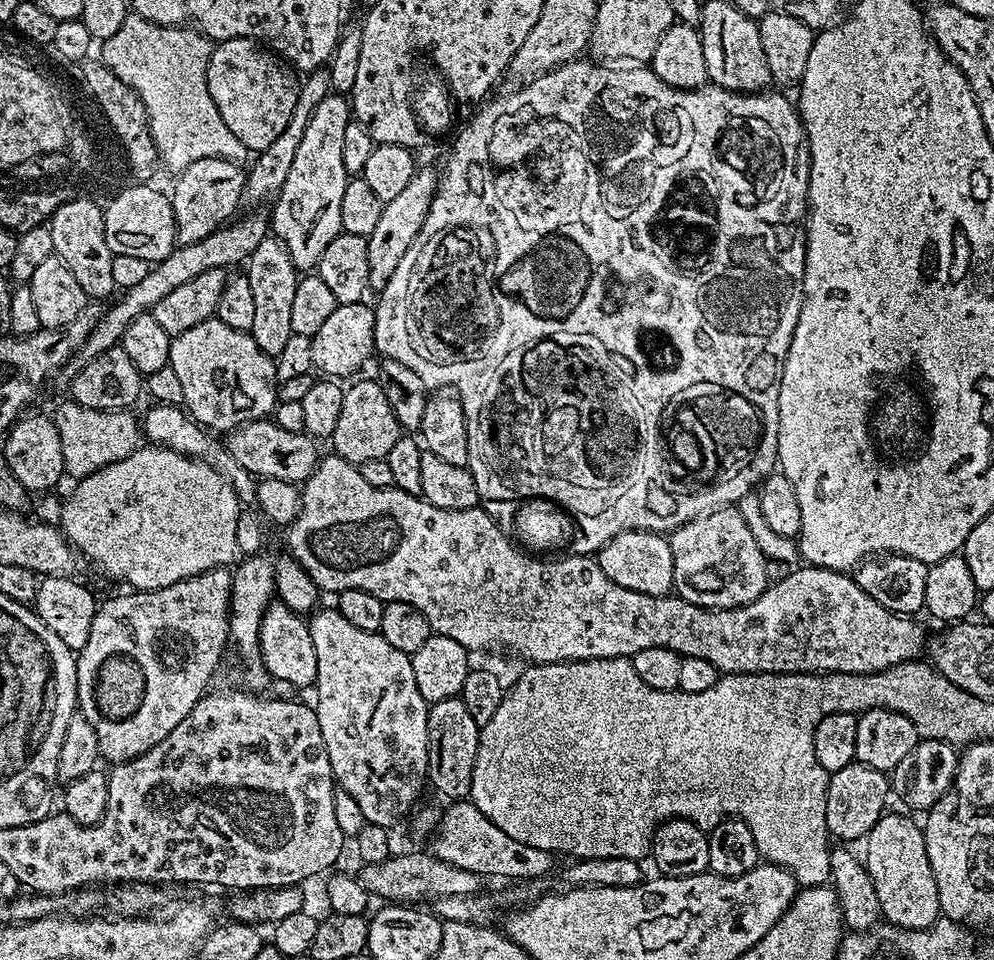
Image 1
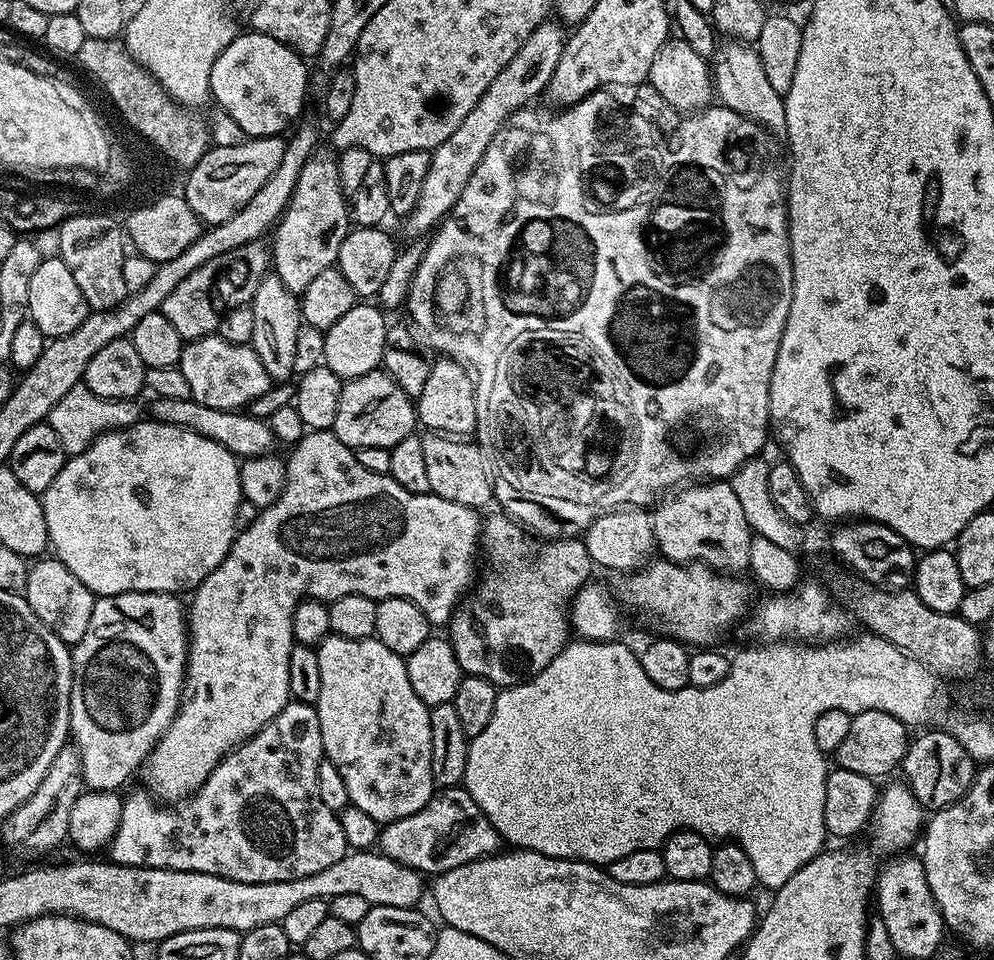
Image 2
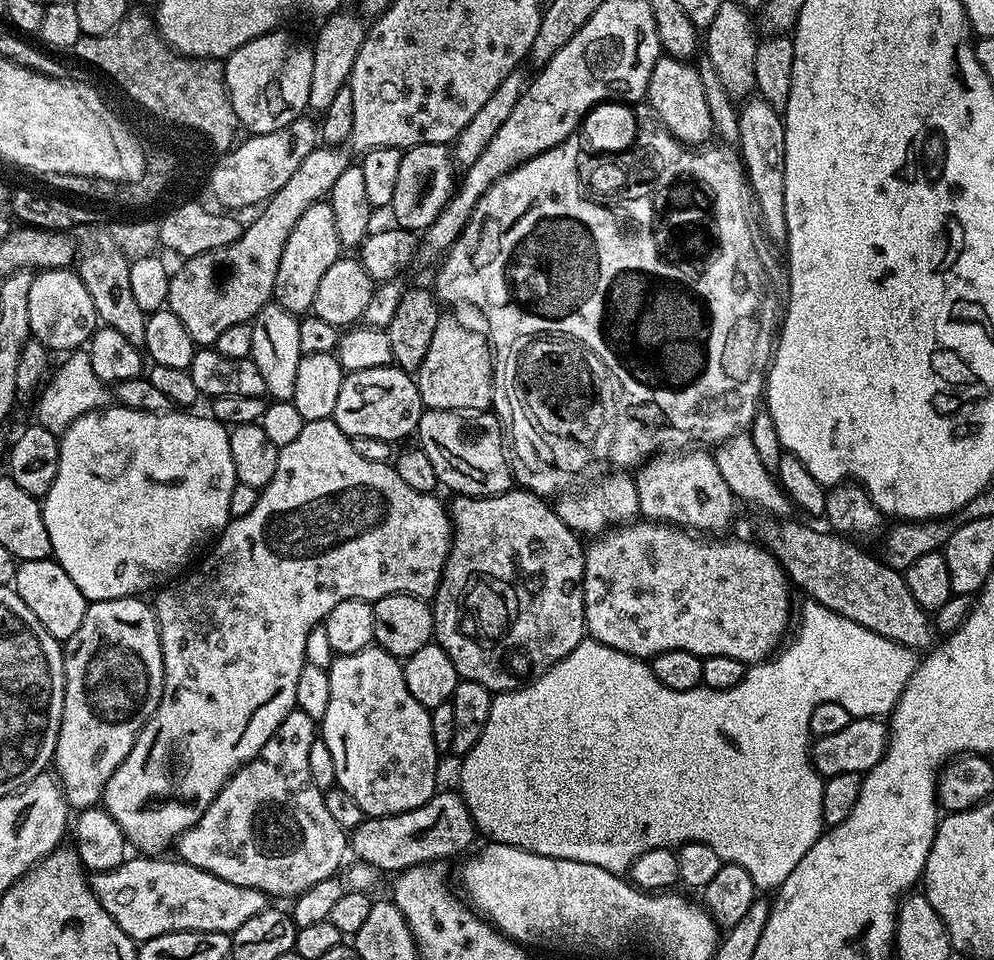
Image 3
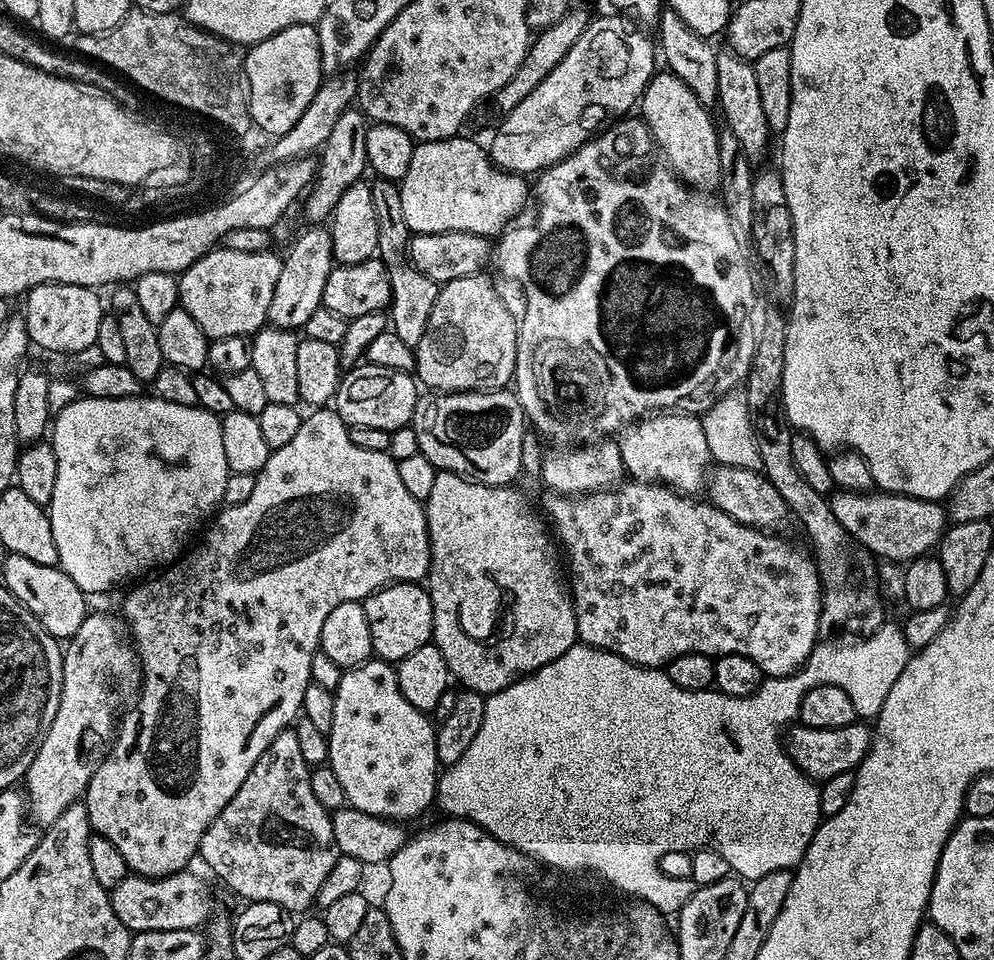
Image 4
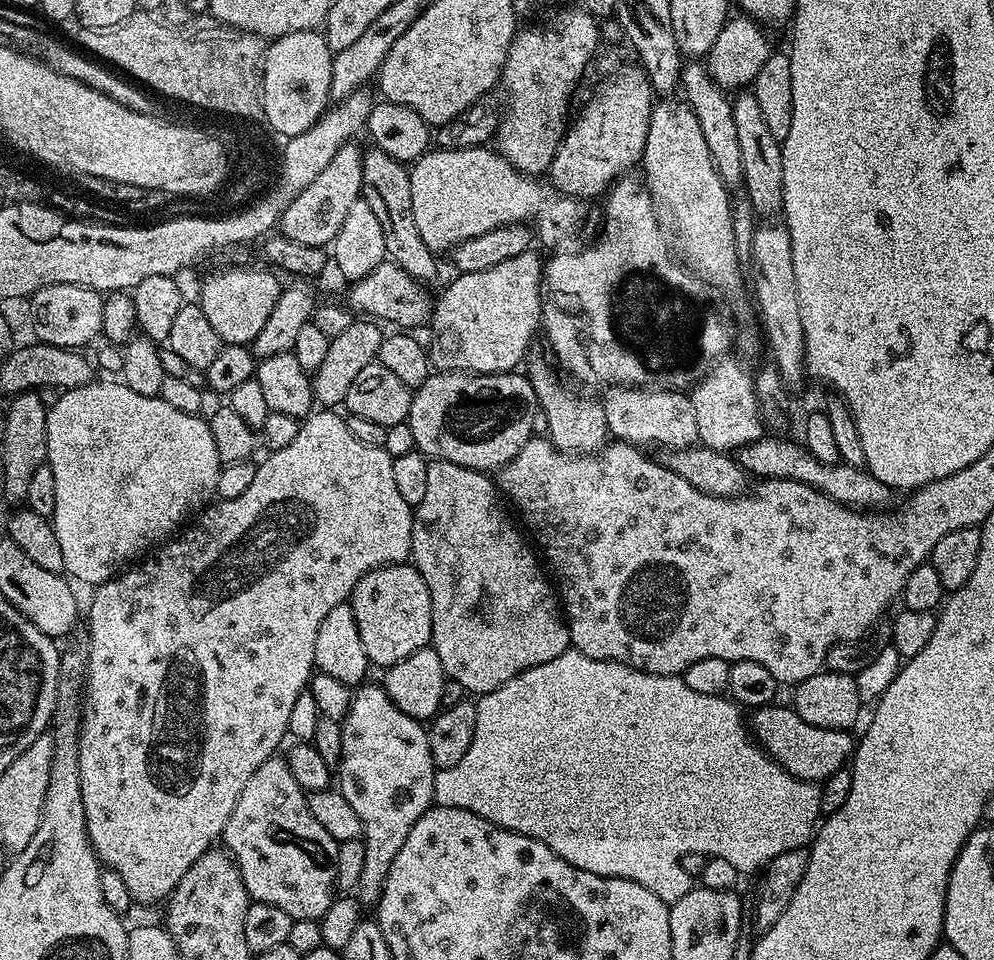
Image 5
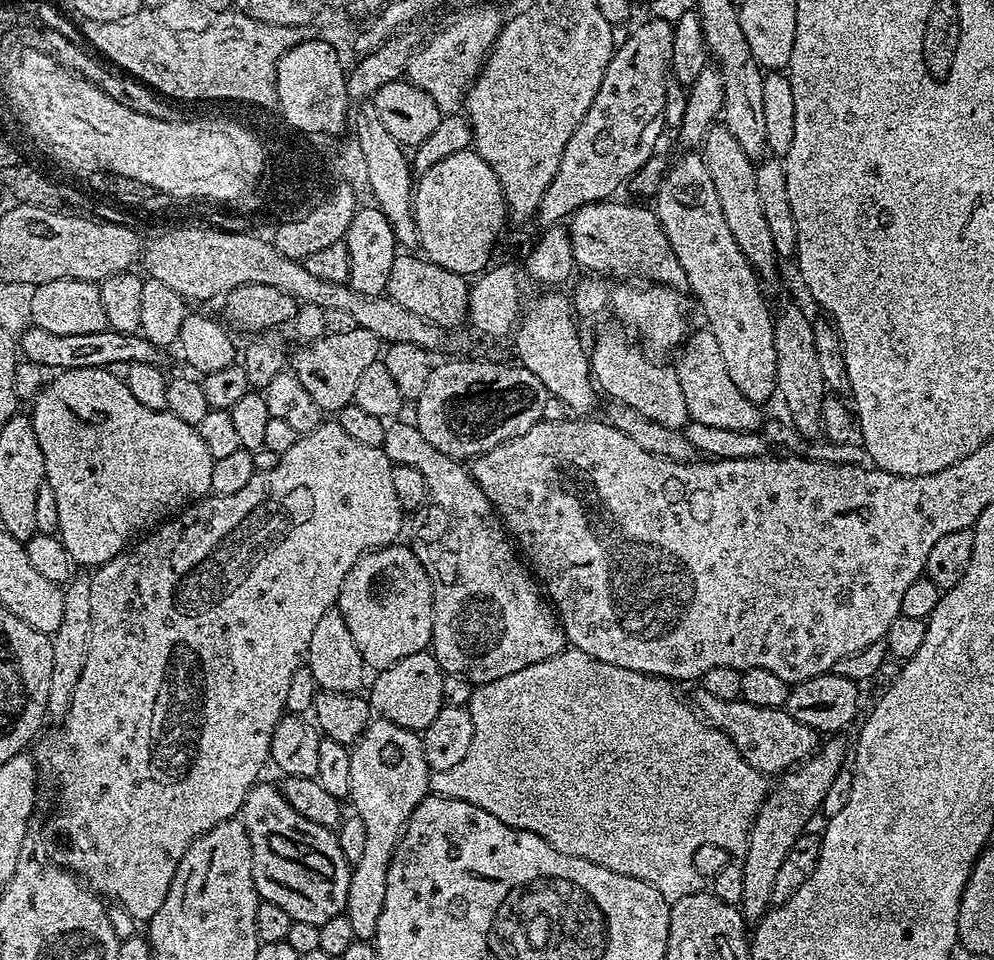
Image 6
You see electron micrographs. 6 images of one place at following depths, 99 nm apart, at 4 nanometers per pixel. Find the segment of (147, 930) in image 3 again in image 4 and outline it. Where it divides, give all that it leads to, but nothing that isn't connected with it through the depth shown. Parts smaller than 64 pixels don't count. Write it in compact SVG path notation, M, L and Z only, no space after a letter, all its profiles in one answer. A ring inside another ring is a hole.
M192 870L175 872L169 876L138 876L129 874L118 886L111 889L114 914L135 934L146 930L186 930L199 929L207 925L208 916L208 884Z

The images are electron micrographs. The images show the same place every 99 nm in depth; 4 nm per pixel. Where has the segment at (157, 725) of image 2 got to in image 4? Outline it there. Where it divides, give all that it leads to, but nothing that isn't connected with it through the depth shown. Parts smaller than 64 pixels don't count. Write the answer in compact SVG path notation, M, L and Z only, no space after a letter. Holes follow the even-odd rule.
M93 611L63 645L64 677L58 710L54 714L54 722L50 722L50 730L46 730L46 738L42 746L38 746L38 754L34 754L34 762L30 762L28 773L24 775L22 781L22 788L30 805L30 820L33 825L52 824L54 818L62 814L62 810L66 810L83 797L88 791L90 778L94 778L98 766L108 756L112 741L116 739L116 729L122 713L133 707L140 699L142 687L140 657L136 655L135 647L121 617L116 616L107 616L104 612Z

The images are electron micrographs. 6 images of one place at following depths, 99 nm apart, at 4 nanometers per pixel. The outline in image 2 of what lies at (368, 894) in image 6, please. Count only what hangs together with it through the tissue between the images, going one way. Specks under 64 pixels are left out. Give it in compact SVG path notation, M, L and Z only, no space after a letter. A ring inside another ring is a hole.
M330 634L321 644L315 645L315 649L318 658L318 678L322 678L322 690L318 694L318 702L315 705L322 730L322 746L325 757L337 767L342 781L345 782L351 807L366 810L366 814L370 814L370 818L377 820L381 826L422 810L422 806L426 806L426 802L430 802L434 794L432 771L430 770L430 708L422 702L422 698L418 698L418 694L414 694L414 686L410 686L410 674L405 657L394 654L390 646L386 646L375 638L355 640L354 638L342 638L335 634Z

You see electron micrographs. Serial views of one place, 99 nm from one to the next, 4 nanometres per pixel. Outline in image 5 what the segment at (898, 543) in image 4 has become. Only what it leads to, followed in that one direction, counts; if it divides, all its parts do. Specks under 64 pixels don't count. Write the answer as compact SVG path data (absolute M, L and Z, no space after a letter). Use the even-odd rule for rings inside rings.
M763 436L750 444L737 449L736 457L744 471L756 478L786 479L802 481L816 488L839 504L848 507L880 510L887 507L893 489L879 482L865 469L850 467L848 464L828 464L819 462L801 443Z

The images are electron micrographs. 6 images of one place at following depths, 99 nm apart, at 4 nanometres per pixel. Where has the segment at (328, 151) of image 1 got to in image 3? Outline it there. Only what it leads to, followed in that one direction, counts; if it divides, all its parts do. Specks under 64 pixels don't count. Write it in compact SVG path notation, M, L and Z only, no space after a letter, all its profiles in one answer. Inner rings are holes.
M321 202L310 206L310 210L306 210L298 222L294 222L294 230L290 230L290 238L286 238L286 250L282 250L282 262L278 262L275 303L281 304L288 312L307 313L318 291L318 282L322 282L322 274L326 274L326 270L330 270L330 266L334 266L341 256L331 203Z

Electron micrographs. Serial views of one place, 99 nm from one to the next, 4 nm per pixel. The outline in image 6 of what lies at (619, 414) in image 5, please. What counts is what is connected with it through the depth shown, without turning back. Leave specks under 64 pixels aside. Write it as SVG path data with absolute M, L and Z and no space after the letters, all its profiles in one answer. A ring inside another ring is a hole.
M611 334L607 339L595 341L596 349L591 349L590 352L595 387L603 395L605 392L609 401L630 406L638 414L667 428L683 429L690 419L675 367L667 368L664 364L655 364L651 355L641 352L635 343L624 340Z

